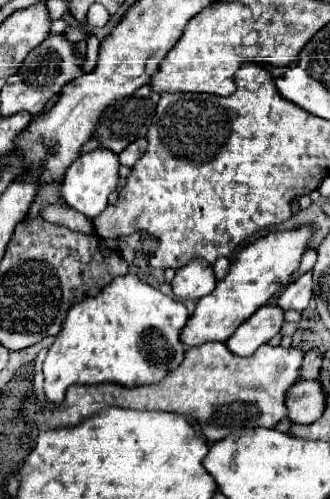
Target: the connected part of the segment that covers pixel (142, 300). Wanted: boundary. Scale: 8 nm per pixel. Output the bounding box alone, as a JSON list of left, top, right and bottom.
[43,274,189,402]

